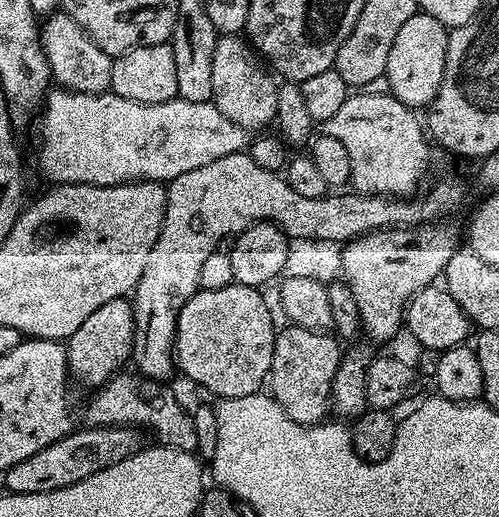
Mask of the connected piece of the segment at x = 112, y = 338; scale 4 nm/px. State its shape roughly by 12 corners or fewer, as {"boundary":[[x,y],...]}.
{"boundary":[[127,297],[102,304],[66,339],[68,372],[99,388],[132,356]]}

